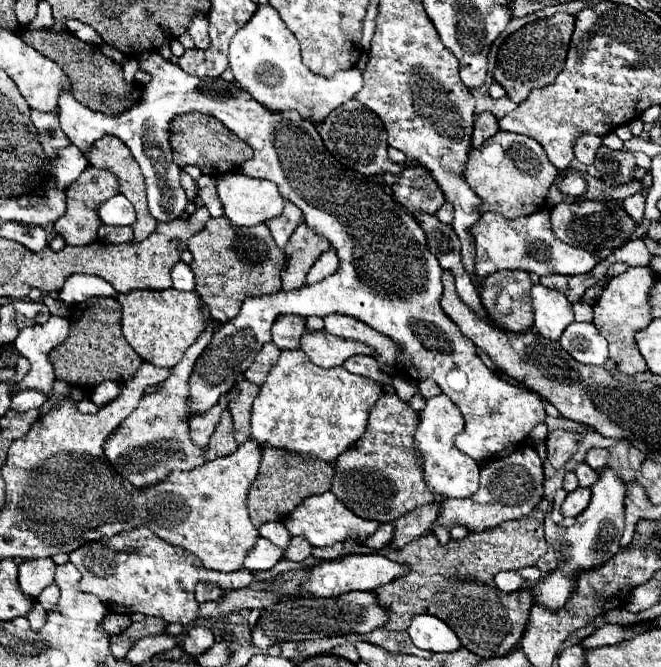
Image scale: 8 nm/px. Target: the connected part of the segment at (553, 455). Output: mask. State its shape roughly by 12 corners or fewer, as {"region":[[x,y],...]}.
{"region":[[568,430],[546,438],[546,456],[560,470],[582,436]]}

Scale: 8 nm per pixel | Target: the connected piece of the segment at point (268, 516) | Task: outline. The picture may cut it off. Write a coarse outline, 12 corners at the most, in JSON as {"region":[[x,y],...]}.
{"region":[[266,446],[252,524],[284,520],[332,488],[332,462]]}

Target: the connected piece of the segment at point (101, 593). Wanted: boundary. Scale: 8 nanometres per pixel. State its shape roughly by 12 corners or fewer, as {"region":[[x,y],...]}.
{"region":[[146,526],[70,552],[110,612],[198,618],[194,586],[228,592],[250,570],[206,570]]}

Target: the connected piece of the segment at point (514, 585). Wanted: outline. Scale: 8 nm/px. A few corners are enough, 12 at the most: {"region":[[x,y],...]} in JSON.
{"region":[[498,572],[502,592],[516,592],[526,584],[518,572]]}

